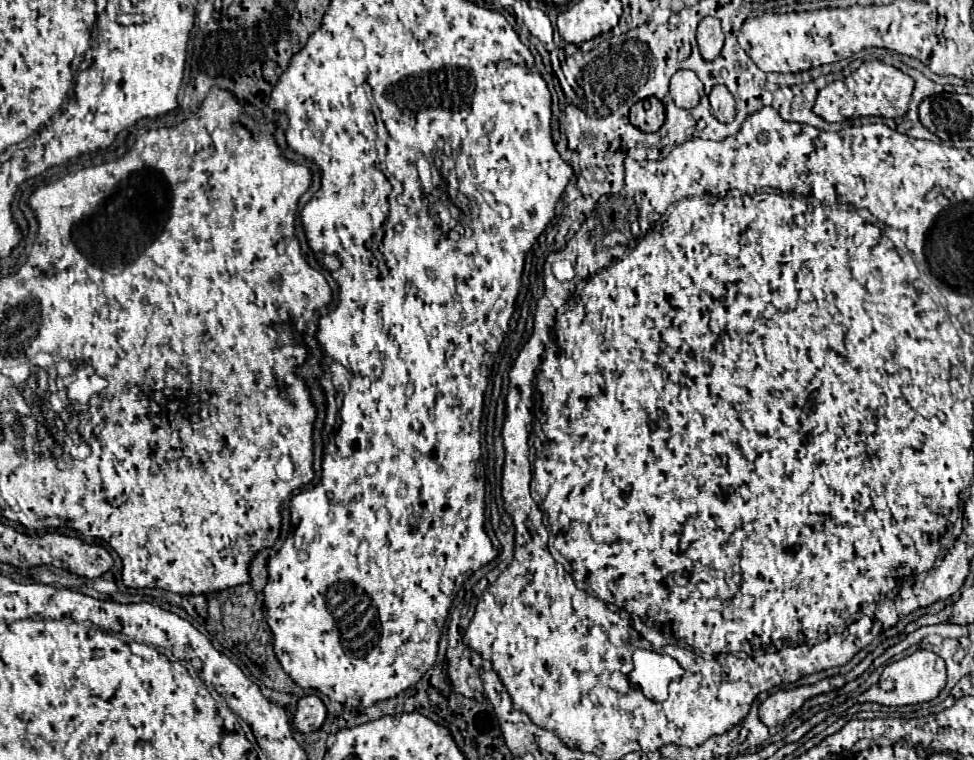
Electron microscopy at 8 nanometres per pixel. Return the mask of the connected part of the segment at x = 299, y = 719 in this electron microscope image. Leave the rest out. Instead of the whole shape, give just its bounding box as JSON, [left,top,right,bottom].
[293,695,327,733]

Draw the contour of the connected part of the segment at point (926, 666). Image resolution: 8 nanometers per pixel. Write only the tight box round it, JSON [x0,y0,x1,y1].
[857,649,945,707]

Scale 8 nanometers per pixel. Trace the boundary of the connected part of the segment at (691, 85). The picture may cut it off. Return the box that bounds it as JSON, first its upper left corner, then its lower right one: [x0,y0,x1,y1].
[669,71,703,109]

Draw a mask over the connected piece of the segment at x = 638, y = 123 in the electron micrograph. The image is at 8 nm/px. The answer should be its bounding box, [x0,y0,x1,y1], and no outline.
[631,97,665,133]

